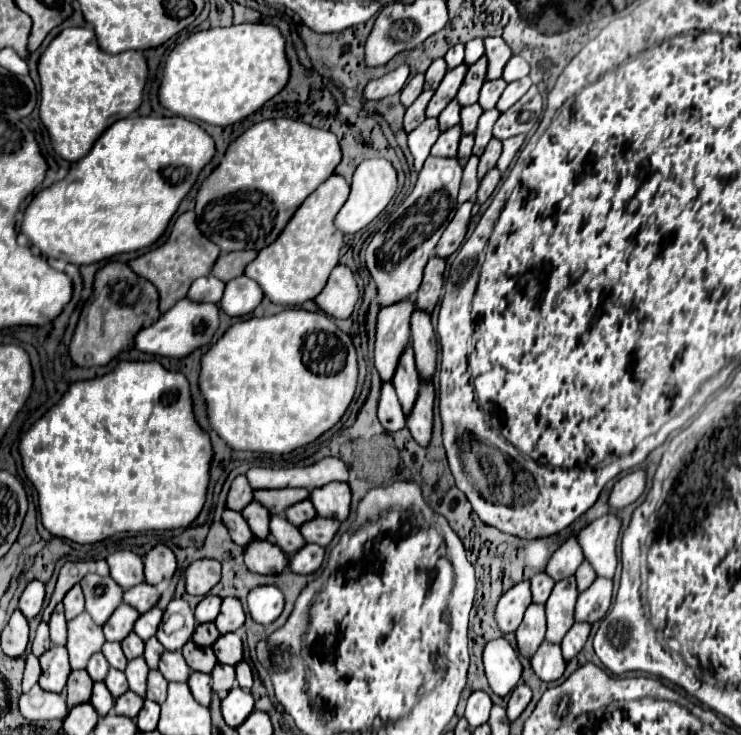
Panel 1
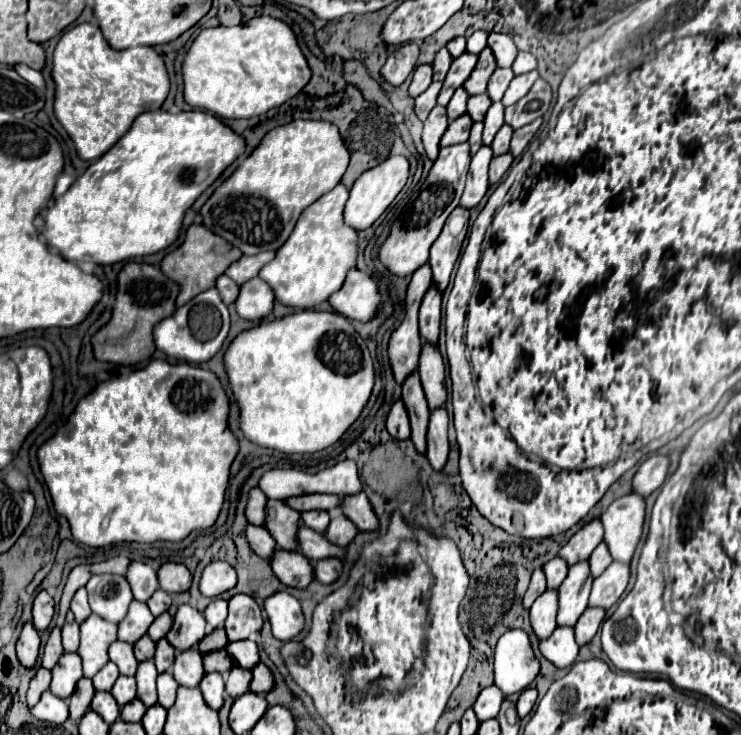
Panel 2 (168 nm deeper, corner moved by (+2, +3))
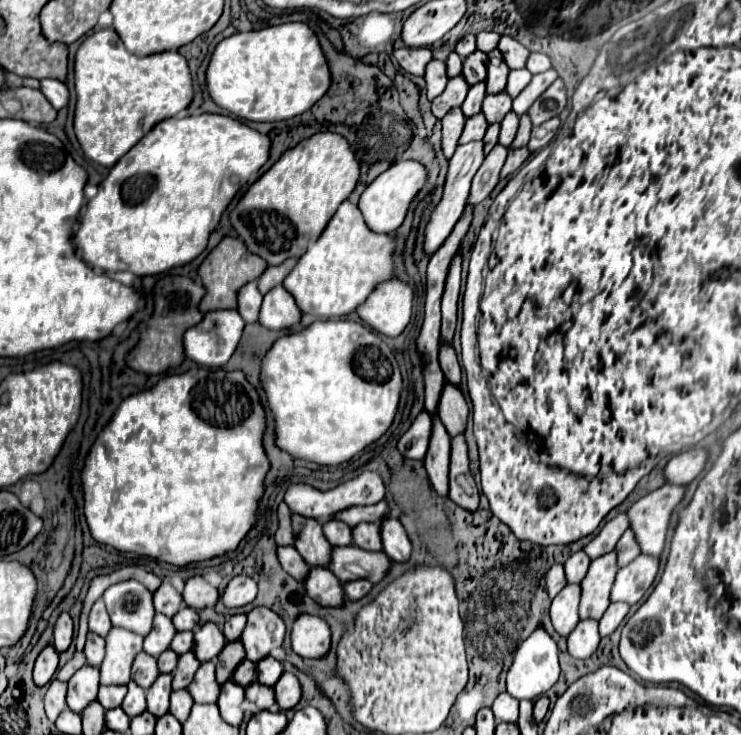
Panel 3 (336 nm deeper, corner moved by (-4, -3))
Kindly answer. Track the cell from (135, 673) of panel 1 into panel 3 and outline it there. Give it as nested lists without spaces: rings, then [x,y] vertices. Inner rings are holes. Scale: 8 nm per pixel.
[[[158,675],[154,681],[154,687],[150,687],[148,693],[148,711],[154,717],[162,717],[170,709],[170,693],[172,693],[172,675]]]

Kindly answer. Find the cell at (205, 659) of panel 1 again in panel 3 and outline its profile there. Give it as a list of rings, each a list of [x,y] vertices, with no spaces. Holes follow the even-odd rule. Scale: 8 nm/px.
[[[242,661],[238,665],[238,669],[234,671],[234,677],[232,677],[234,683],[242,685],[242,687],[248,687],[250,683],[256,681],[256,663],[250,663],[250,661]]]

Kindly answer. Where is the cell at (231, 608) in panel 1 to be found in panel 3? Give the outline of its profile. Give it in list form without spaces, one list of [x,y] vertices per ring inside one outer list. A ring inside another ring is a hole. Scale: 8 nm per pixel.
[[[256,607],[248,613],[248,625],[242,633],[246,659],[258,663],[270,655],[272,649],[282,647],[286,637],[284,621],[266,607]]]

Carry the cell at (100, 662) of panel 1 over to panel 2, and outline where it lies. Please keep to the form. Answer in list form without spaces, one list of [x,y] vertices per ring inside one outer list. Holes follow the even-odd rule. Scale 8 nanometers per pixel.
[[[108,661],[108,665],[104,665],[104,669],[100,669],[100,673],[96,673],[96,677],[92,677],[94,689],[96,691],[110,691],[118,675],[120,675],[118,667],[112,665],[112,661]]]

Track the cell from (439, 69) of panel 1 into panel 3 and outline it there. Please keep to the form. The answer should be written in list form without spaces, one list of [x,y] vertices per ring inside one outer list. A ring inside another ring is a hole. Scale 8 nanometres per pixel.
[[[454,51],[450,53],[448,61],[446,61],[446,67],[448,67],[448,77],[454,77],[454,75],[460,75],[462,73],[462,57]]]

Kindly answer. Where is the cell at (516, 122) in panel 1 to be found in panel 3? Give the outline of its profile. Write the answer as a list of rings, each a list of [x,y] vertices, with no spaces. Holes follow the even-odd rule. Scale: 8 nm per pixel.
[[[556,79],[538,99],[536,103],[530,107],[528,115],[532,117],[534,125],[540,125],[556,115],[560,115],[560,111],[566,107],[566,89],[562,79]]]

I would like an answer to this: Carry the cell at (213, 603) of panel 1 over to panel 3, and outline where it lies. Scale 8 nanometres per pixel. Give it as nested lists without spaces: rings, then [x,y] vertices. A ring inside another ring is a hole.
[[[232,615],[224,623],[224,635],[228,641],[238,641],[242,635],[242,627],[246,627],[246,615]]]

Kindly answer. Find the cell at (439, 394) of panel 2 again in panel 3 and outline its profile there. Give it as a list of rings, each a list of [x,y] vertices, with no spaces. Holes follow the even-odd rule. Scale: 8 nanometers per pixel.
[[[446,383],[440,397],[440,405],[438,405],[438,417],[444,423],[450,437],[462,435],[466,431],[468,413],[470,413],[468,403],[464,401],[462,393],[450,383]]]

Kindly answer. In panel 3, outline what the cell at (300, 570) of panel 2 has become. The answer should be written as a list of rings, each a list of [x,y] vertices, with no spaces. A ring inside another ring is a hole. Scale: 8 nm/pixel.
[[[314,567],[306,577],[306,593],[322,607],[342,607],[344,591],[338,577],[328,567]]]

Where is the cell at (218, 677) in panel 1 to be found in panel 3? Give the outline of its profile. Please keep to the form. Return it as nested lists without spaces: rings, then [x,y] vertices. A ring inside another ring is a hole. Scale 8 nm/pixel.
[[[252,683],[250,687],[246,687],[246,699],[252,701],[260,711],[272,709],[276,705],[274,689],[266,687],[266,685],[260,685],[260,683]]]

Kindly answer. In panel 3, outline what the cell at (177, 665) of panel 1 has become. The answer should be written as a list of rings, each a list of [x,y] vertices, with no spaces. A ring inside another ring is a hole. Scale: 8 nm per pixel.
[[[208,661],[208,663],[202,663],[198,673],[194,675],[194,681],[190,683],[188,691],[196,703],[216,703],[218,701],[220,685],[216,681],[214,669],[216,669],[214,661]]]

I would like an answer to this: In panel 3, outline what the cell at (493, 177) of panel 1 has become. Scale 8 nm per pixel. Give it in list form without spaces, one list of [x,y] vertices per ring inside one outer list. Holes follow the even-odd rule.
[[[528,147],[510,149],[510,153],[508,153],[508,159],[506,159],[504,167],[502,167],[502,173],[500,173],[500,177],[508,177],[508,175],[512,175],[516,169],[520,169],[520,165],[522,165],[522,163],[524,163],[528,157],[530,157],[530,151],[528,151]]]

